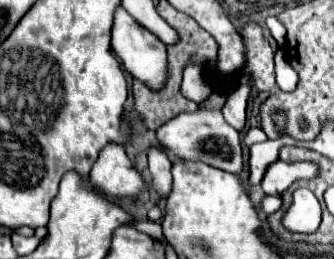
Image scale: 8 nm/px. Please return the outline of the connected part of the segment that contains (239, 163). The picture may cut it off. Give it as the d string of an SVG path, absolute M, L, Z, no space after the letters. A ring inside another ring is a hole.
M199 107L193 113L181 113L167 121L159 131L157 139L163 147L167 147L175 157L179 159L191 159L191 161L203 161L207 165L213 165L217 169L229 171L239 175L243 171L243 159L241 159L241 137L239 133L223 119L221 109L207 109Z

